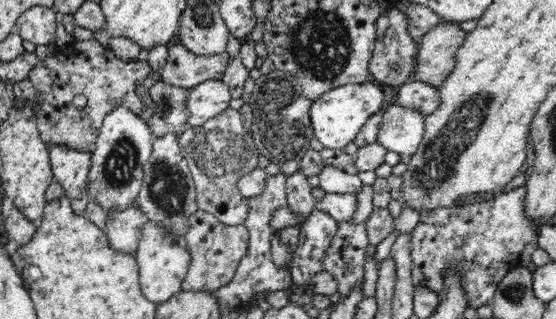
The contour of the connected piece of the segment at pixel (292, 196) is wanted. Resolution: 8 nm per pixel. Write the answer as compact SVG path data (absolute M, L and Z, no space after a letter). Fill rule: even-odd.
M299 170L286 178L287 205L293 214L299 216L301 223L305 222L315 207L311 189L307 177Z

